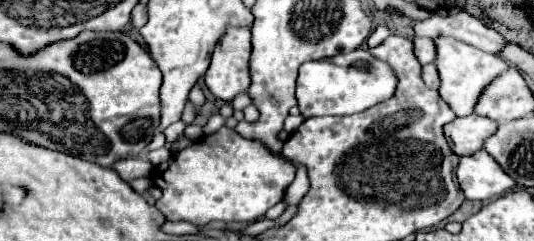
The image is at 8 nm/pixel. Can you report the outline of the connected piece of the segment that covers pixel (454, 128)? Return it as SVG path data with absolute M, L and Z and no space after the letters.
M469 115L469 117L457 117L453 123L449 123L445 127L445 137L449 141L451 151L463 157L483 149L485 139L489 139L495 131L497 131L495 121L479 115Z

